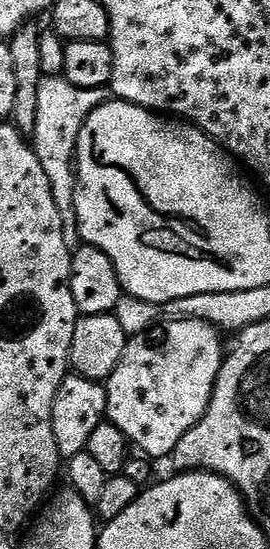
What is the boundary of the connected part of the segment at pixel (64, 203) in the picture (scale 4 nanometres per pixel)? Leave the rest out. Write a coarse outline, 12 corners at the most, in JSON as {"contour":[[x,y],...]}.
{"contour":[[43,76],[32,146],[52,185],[64,245],[82,246],[75,157],[88,117],[113,98]]}

